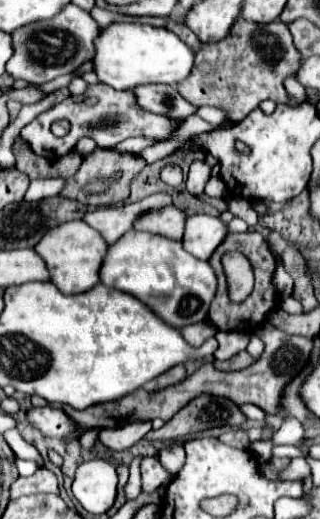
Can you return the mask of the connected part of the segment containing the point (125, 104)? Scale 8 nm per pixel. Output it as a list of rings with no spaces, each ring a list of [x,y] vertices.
[[[96,84],[90,86],[84,96],[78,96],[78,100],[70,96],[64,102],[56,104],[52,110],[38,114],[28,126],[22,128],[20,136],[28,140],[36,154],[44,154],[48,160],[58,160],[68,154],[82,136],[90,136],[102,148],[110,148],[130,136],[150,136],[156,140],[166,140],[174,130],[174,120],[142,110],[130,90],[118,92],[106,84]]]

